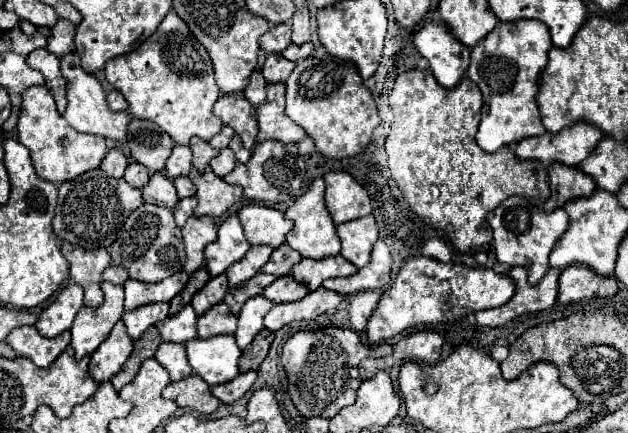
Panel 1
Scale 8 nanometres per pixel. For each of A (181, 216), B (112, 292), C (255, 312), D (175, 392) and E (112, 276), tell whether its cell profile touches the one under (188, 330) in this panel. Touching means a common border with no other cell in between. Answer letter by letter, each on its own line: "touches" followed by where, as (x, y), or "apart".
A: apart
B: apart
C: apart
D: apart
E: apart

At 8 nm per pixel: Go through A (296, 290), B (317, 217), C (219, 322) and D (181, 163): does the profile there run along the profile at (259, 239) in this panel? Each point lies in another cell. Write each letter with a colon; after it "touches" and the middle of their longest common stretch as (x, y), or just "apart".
A: apart
B: touches (292, 226)
C: apart
D: apart

